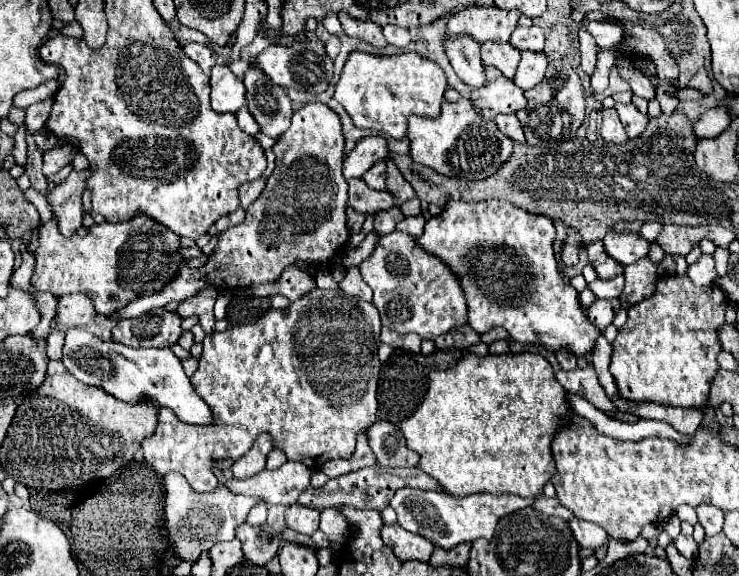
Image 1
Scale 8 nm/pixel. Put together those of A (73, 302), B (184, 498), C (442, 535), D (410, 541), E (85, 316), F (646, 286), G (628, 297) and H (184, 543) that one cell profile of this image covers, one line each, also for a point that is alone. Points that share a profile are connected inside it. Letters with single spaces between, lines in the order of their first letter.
A E
B H
C
D
F G

